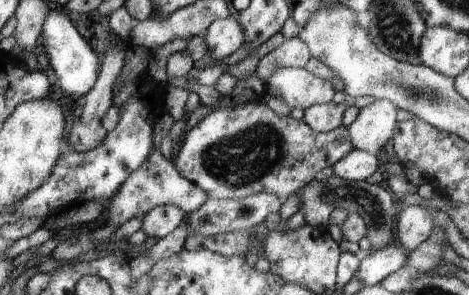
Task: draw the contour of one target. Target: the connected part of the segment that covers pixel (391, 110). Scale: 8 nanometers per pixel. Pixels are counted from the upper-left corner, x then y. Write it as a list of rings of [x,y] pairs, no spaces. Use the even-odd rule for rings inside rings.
[[[374,99],[360,109],[354,123],[347,127],[348,136],[355,150],[383,156],[384,146],[397,131],[400,108],[388,100]]]

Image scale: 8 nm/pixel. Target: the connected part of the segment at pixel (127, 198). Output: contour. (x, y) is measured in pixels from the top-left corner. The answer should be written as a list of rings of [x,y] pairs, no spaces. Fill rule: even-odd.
[[[156,150],[150,154],[150,158],[146,158],[146,162],[141,166],[141,169],[136,170],[126,180],[125,184],[114,200],[110,200],[107,204],[106,220],[102,226],[122,226],[124,222],[129,222],[132,218],[138,216],[145,216],[150,213],[150,210],[157,209],[162,204],[172,204],[178,206],[180,210],[184,210],[186,215],[193,213],[194,210],[205,205],[208,201],[209,195],[206,194],[200,186],[194,182],[189,182],[184,176],[180,174],[170,159],[166,159],[161,154],[161,150]]]

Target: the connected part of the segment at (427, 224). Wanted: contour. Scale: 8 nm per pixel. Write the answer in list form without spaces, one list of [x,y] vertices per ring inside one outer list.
[[[406,205],[396,223],[396,241],[406,246],[406,250],[417,250],[433,234],[434,228],[434,218],[428,208]]]

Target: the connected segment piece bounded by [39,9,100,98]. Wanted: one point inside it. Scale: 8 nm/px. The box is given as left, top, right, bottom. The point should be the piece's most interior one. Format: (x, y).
(76, 65)

